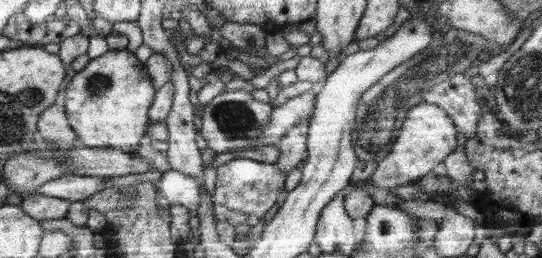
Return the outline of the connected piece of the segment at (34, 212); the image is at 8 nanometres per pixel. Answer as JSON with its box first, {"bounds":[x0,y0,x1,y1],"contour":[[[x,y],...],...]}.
{"bounds":[20,193,71,220],"contour":[[[29,193],[29,195],[24,195],[23,200],[20,207],[37,220],[66,219],[71,206],[70,200],[42,194]]]}

